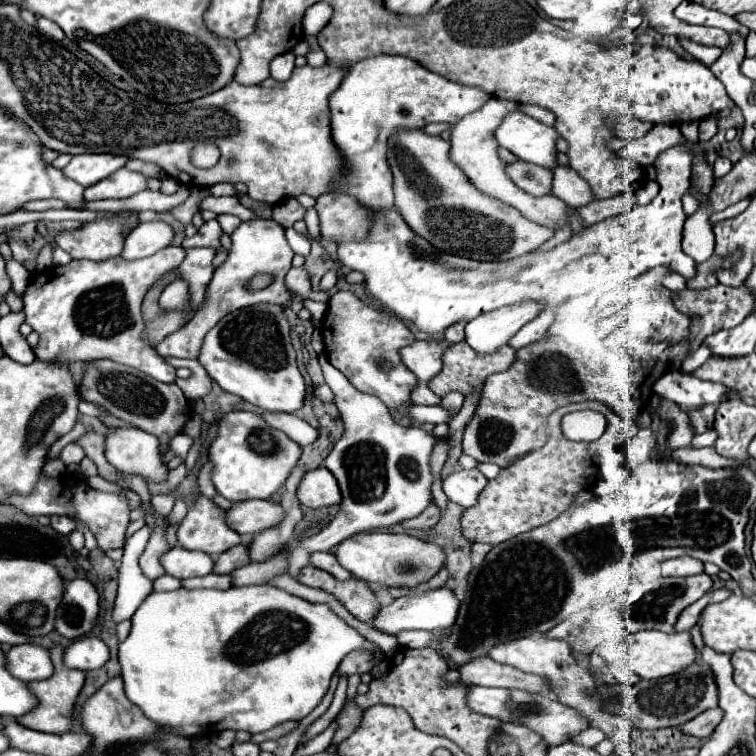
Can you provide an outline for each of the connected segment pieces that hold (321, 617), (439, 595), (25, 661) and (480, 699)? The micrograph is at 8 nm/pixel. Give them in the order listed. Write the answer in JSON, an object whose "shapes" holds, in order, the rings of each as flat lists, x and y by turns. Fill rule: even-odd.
{"shapes":[[[248,585,248,587,230,587,226,591,210,591,210,589,202,589,202,591,190,591,190,589,176,589,176,591,168,591,168,593,158,593,152,591,144,603,138,607,138,611,132,617,132,631,130,635,120,643,120,651,118,651,118,659,122,665,122,679,124,679,124,691,126,697,142,709,142,713,154,721,156,725,166,727,170,733,178,735,178,737,214,737,220,731,232,729,232,731,248,731,248,733,262,733,268,731,284,721,300,721,304,719,308,713,312,713,312,709,322,701,322,697,326,695,328,687,330,687,330,679,334,675,334,671,338,669,338,665,342,663,342,659,352,653,352,651,366,651,372,657,376,657,376,653,380,653,380,647,374,645,372,641,364,639,354,627,350,627,346,621,342,621,328,605,324,603,310,603,304,601,296,595,290,595,278,587,272,585]],[[440,587,440,589,432,589,414,597,400,597,396,599,392,605,382,607,380,613,376,615,376,619,372,621,372,625,384,633,400,633,406,629,422,629,422,631,446,631,450,629,450,625,454,625,456,615,458,615,458,597,452,589,448,587]],[[18,645,8,651,8,669,22,681,40,681,52,675,50,651,40,645]],[[468,687,468,707,476,713,488,715,488,717,498,717,502,721,510,719,508,713,508,689,500,689,500,687]]]}

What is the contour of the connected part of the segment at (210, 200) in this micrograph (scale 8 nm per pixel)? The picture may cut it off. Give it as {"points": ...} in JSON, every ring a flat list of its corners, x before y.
{"points":[[210,195,210,197,206,197,206,199,202,201,200,209,204,209,204,207,212,207,212,209,208,209,208,211,214,211,216,215,222,215,222,213,236,215,236,217,240,217,242,221,258,219,258,215,252,213,250,209,246,209,246,207,238,201,238,197,212,197,212,195]]}

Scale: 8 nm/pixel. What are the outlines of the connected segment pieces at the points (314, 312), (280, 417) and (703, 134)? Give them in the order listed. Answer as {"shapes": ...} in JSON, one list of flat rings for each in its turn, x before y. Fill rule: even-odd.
{"shapes":[[[310,299,303,300,304,307,308,309,312,316,312,324,314,328,318,328,320,326,321,320,323,319,327,309,328,304,313,301]],[[266,411,266,413,262,413,262,419,270,427,284,431,300,447,314,443,316,437,318,437,318,431,314,427,310,427,306,421,302,421,302,419,298,419,296,415,290,415,290,413,268,413]],[[706,118,700,121,699,140,708,141,718,132,718,121]]]}

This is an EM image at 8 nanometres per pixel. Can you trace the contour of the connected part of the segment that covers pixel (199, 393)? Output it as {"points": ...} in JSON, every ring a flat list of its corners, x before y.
{"points":[[164,357,164,359,176,369,181,367,190,367,192,369,192,377,188,377,188,379,176,379,176,383,180,385,180,389,184,391,184,395,190,401,200,399,200,397,204,397,210,391,212,381,210,381,206,369,202,369,202,365,200,365,198,359,180,359,173,357]]}

